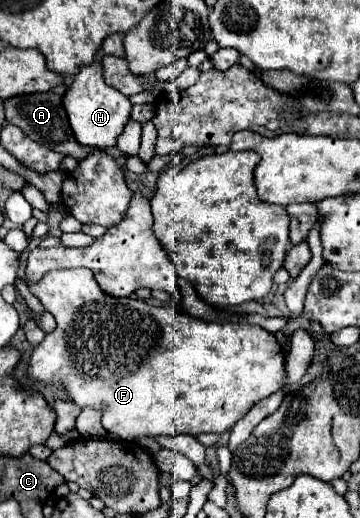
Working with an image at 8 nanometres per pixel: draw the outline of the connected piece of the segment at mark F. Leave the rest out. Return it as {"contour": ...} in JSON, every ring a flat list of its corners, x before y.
{"contour":[[59,269,59,271,51,271,47,275,43,275,37,283,29,285,31,293,41,293,41,303,43,307,55,317,57,327,55,331,51,331,49,335,45,335,45,339,33,347,29,363,27,363,27,377,31,381,37,383,53,383,55,387,61,387,67,397,83,407,93,407,97,411,101,411,101,425,107,433,121,437,123,441,133,441,137,437,161,437,161,435,199,435,199,433,225,433,227,429,231,429,241,417,245,417,251,407,263,399,267,399,269,395,273,395,275,391,279,391,279,387,283,385,285,379,285,353,281,349,281,345,277,343,275,335,271,335,269,331,265,331,259,325,249,325,249,323,221,323,221,321,205,321,205,319,197,319,189,313,179,313,173,307,153,307,143,303,141,299,133,299,133,297,111,297,107,293,101,291,101,287,97,285,93,273,89,269]]}

